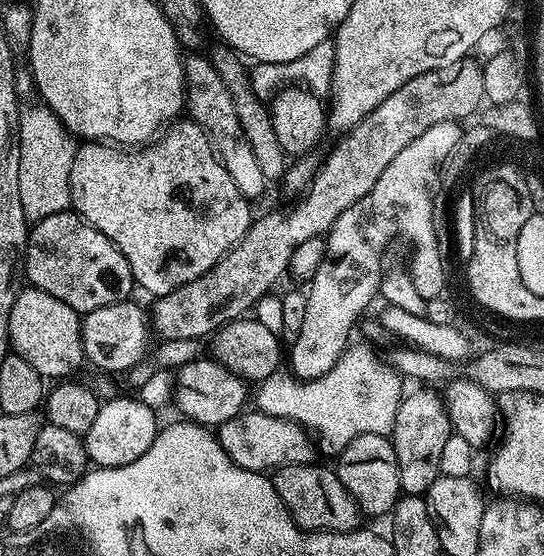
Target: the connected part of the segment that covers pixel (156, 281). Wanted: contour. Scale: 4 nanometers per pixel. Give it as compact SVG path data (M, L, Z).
M190 119L176 120L158 139L152 140L134 151L128 151L126 148L116 147L114 144L102 141L88 140L86 143L80 144L75 151L73 171L69 175L69 187L71 188L70 208L97 231L101 231L101 235L109 238L121 251L121 255L125 255L136 286L140 290L143 288L145 292L151 293L152 298L163 297L169 291L173 291L185 283L193 283L193 279L205 275L205 271L209 271L209 267L216 265L242 239L253 220L252 202L245 195L241 195L241 191L237 191L237 183L233 183L229 171L225 171L225 167L219 162L219 155L215 152L210 137L196 121Z

